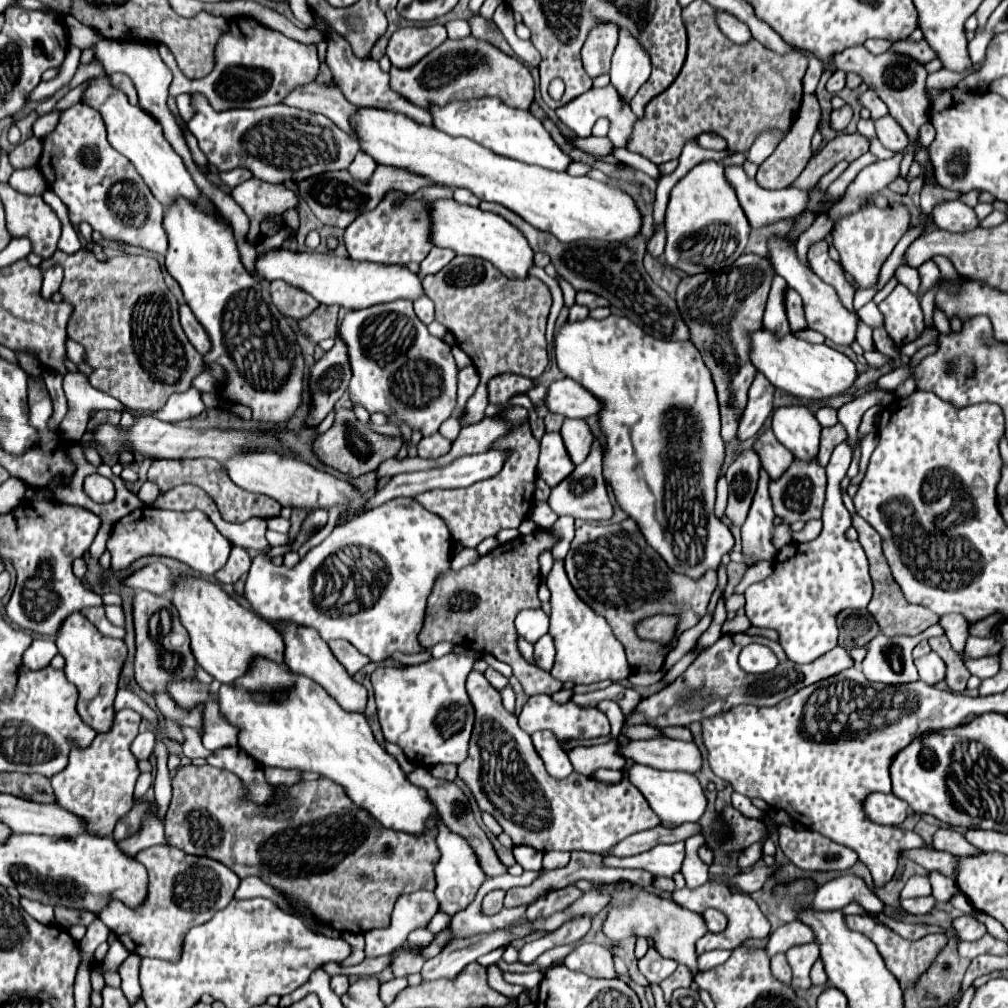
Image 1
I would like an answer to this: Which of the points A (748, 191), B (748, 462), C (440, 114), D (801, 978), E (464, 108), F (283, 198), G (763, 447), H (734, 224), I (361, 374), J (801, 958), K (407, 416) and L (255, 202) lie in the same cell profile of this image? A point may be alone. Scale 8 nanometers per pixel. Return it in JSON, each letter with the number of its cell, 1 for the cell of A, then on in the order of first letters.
{"A":1,"B":2,"C":3,"D":4,"E":3,"F":5,"G":6,"H":7,"I":8,"J":4,"K":8,"L":5}

